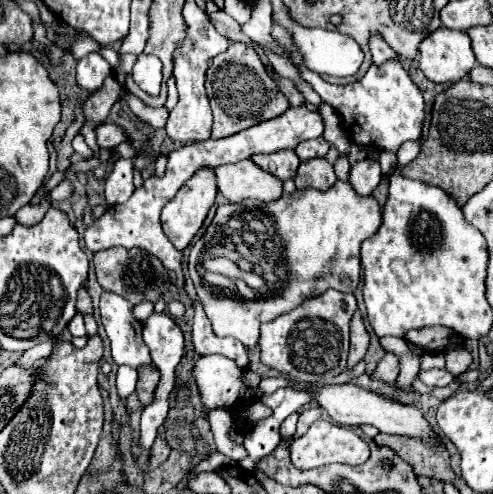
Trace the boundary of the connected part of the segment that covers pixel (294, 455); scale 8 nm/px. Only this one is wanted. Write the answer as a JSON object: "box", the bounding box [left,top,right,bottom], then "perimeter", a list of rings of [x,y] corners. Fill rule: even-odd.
{"box":[280,414,370,468],"perimeter":[[[290,414],[282,426],[280,426],[280,438],[290,442],[288,450],[290,450],[290,460],[296,468],[318,468],[318,466],[324,466],[324,464],[330,464],[330,462],[342,462],[342,464],[364,464],[370,456],[370,448],[368,444],[356,436],[350,428],[344,428],[344,426],[338,426],[338,424],[332,424],[332,422],[324,422],[324,420],[318,420],[310,426],[310,430],[300,436],[298,440],[294,440],[294,434],[296,434],[296,420],[298,420],[298,414]]]}

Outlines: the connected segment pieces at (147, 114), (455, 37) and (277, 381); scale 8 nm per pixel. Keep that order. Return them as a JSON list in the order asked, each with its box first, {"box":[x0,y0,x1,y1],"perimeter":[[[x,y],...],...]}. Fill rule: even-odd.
[{"box":[122,92,168,128],"perimeter":[[[124,92],[122,98],[130,104],[130,110],[136,114],[136,116],[140,116],[144,122],[148,122],[152,128],[162,128],[162,126],[166,126],[166,120],[168,120],[168,110],[162,106],[162,108],[150,108],[150,106],[146,106],[146,104],[142,104],[136,96],[132,96],[129,92]]]},{"box":[418,26,476,84],"perimeter":[[[440,26],[420,44],[418,64],[428,80],[454,84],[468,76],[476,66],[476,58],[466,32]]]},{"box":[260,378,288,394],"perimeter":[[[264,378],[264,380],[260,382],[260,390],[262,390],[264,394],[272,394],[272,392],[276,392],[278,388],[284,388],[284,386],[288,386],[288,380],[286,380],[286,378]]]}]

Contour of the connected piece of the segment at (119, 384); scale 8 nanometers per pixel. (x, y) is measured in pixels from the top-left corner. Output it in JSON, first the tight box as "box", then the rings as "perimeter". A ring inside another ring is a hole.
{"box":[116,366,138,402],"perimeter":[[[120,366],[118,368],[118,374],[116,374],[116,390],[118,390],[118,396],[124,402],[136,390],[136,382],[138,382],[138,372],[136,370],[132,370],[130,366]]]}

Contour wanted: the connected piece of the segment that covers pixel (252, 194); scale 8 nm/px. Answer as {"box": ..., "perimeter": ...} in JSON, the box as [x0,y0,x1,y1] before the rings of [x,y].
{"box":[214,160,282,202],"perimeter":[[[252,160],[224,164],[218,166],[214,172],[218,180],[218,190],[230,202],[242,202],[246,198],[270,202],[282,196],[282,182],[276,180],[276,176],[264,172]]]}

